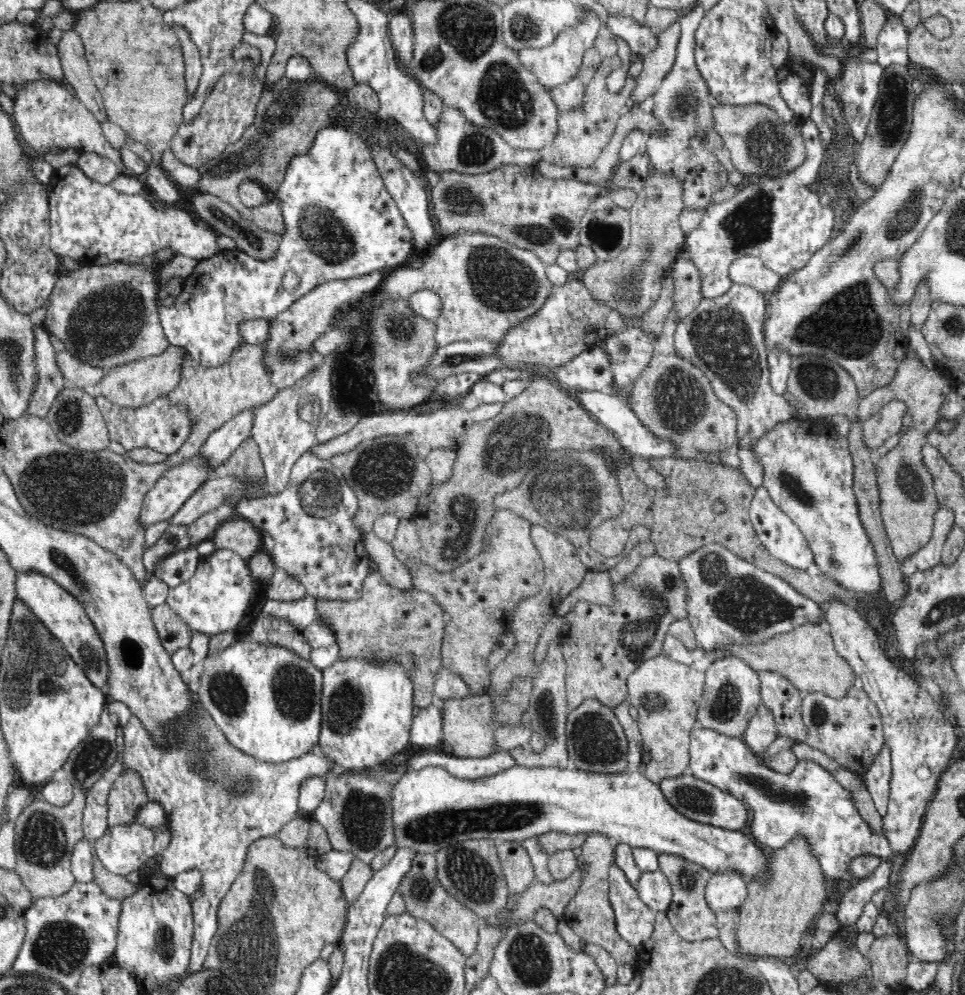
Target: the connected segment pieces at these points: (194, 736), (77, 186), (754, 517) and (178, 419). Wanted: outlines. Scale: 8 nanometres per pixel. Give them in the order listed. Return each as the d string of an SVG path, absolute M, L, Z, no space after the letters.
M199 699L195 700L195 709L187 721L186 719L174 721L167 728L169 728L169 738L173 741L170 745L170 739L168 739L167 747L160 749L154 743L148 729L142 725L142 721L132 715L126 725L122 726L122 733L124 733L122 771L134 769L136 773L140 773L148 798L160 803L166 809L172 840L160 856L162 875L173 879L176 875L193 868L197 868L202 873L202 882L198 888L201 894L198 897L191 897L195 928L191 960L186 970L190 974L203 968L218 927L218 908L226 894L229 894L236 878L242 873L249 846L258 838L276 836L292 818L299 817L298 796L300 796L302 782L310 776L319 776L324 779L324 776L332 772L333 767L335 770L336 766L334 761L328 759L326 755L312 752L278 764L267 763L243 753L230 745Z
M77 164L55 169L52 178L45 182L50 206L50 244L56 256L72 258L83 265L107 265L116 261L140 263L146 254L167 246L198 262L219 252L214 226L196 222L190 210L164 203L160 210L147 201L146 194L120 194L110 184L89 179Z
M761 486L758 489L758 493L750 503L749 513L755 534L774 560L780 560L786 566L800 570L808 570L814 564L813 552L810 550L806 538L800 533L798 526L792 522L792 519L772 501L772 497L770 497L766 487Z
M166 395L153 400L151 404L134 408L119 407L105 397L96 397L96 405L102 412L109 438L121 444L126 451L148 447L168 456L178 452L195 428L187 408L171 404Z

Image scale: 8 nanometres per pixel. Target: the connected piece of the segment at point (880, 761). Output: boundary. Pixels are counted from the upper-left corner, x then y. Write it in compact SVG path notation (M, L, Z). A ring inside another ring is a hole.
M887 744L882 746L880 754L874 758L870 768L866 768L863 779L872 797L875 808L883 818L887 813L891 779L891 754Z

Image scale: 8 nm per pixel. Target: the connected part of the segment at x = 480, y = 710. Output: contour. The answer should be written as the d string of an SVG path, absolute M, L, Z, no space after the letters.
M482 692L480 695L468 696L465 699L444 700L442 702L435 703L440 704L442 709L442 732L443 742L448 746L451 746L451 753L456 757L462 758L488 758L499 752L494 751L494 734L495 730L492 729L494 724L494 716L496 716L496 709L494 709L494 703L492 703L492 697L487 692Z

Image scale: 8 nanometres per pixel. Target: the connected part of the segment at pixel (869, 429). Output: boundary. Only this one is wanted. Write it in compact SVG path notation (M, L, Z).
M890 400L877 414L863 422L863 438L868 448L878 448L901 430L904 414L908 412L902 400Z

